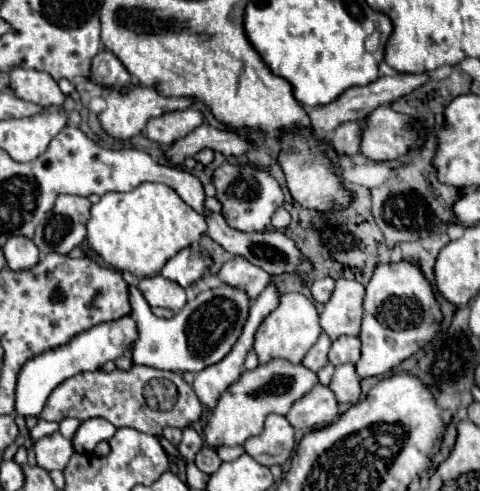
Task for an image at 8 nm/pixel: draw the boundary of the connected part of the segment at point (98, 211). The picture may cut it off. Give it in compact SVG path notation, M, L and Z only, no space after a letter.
M145 182L139 184L131 192L107 192L101 196L97 204L91 206L91 218L87 222L87 242L89 246L115 270L129 270L135 276L153 276L159 274L163 264L173 258L179 250L191 246L193 242L199 242L201 236L207 232L207 220L205 216L197 214L193 208L189 208L173 188L165 184L153 184Z

